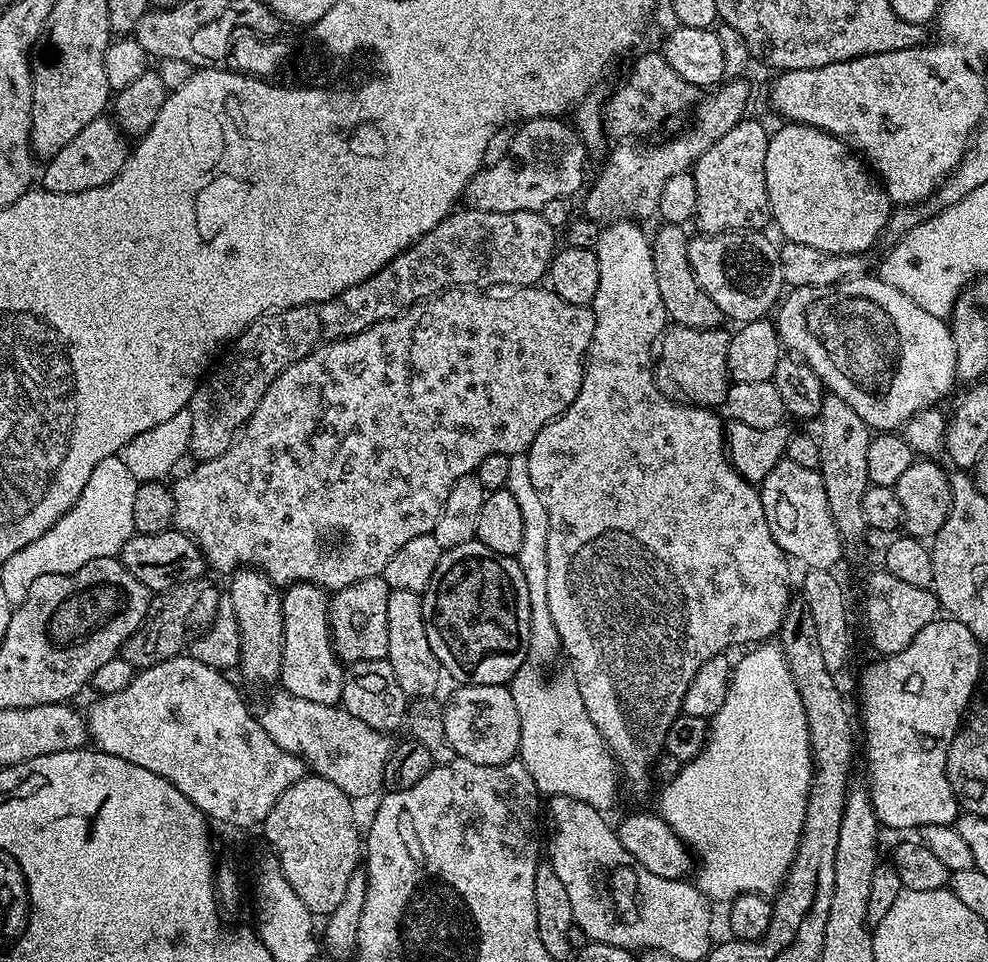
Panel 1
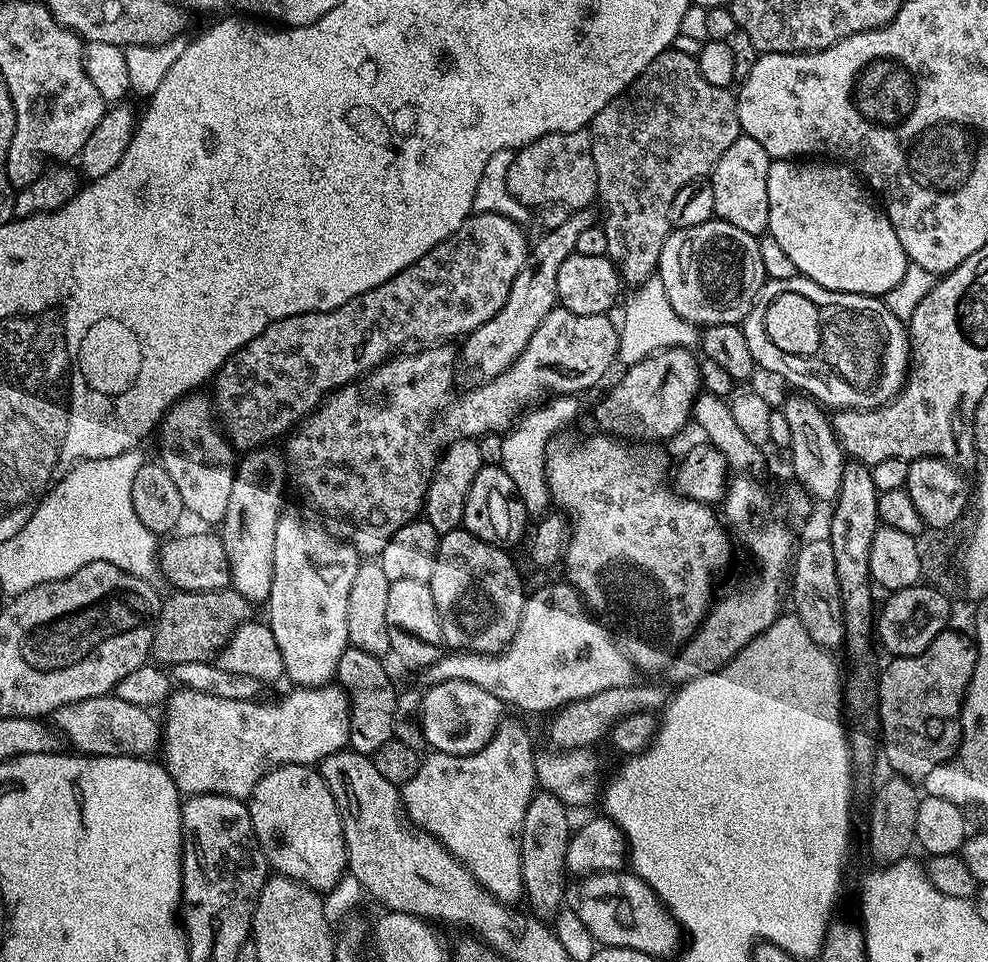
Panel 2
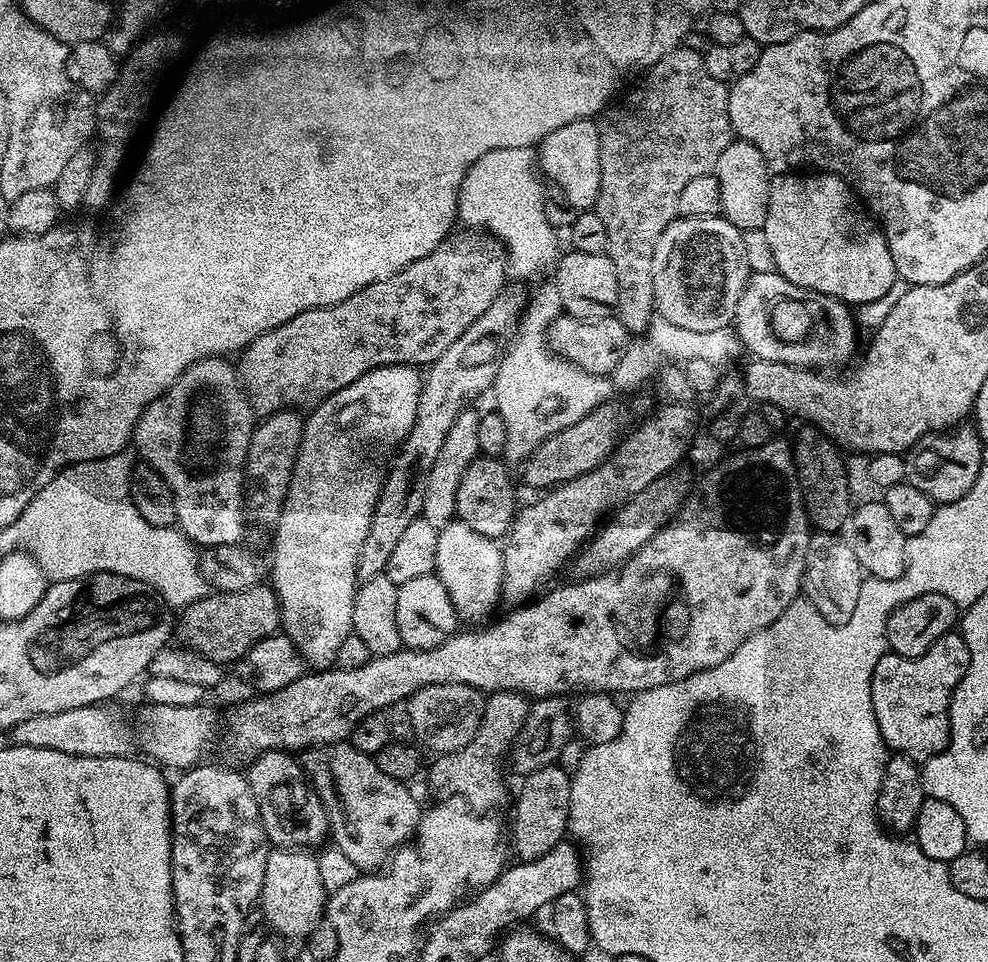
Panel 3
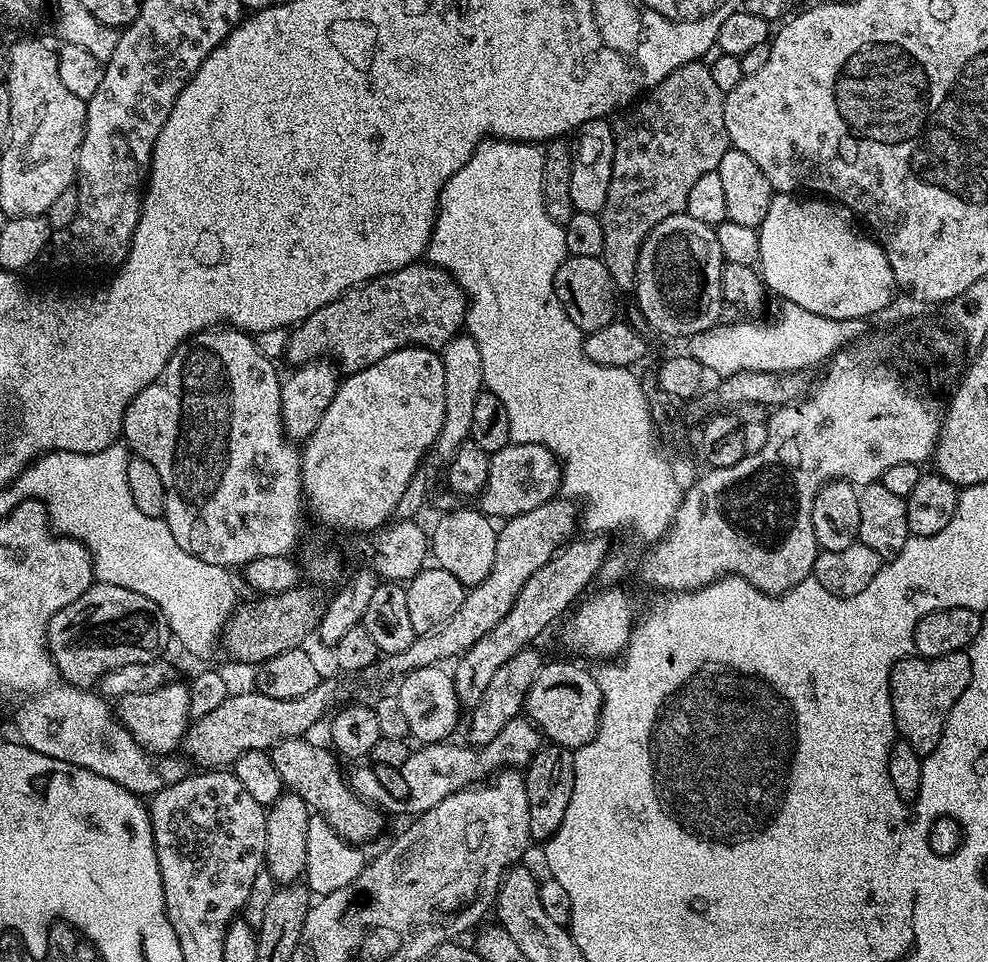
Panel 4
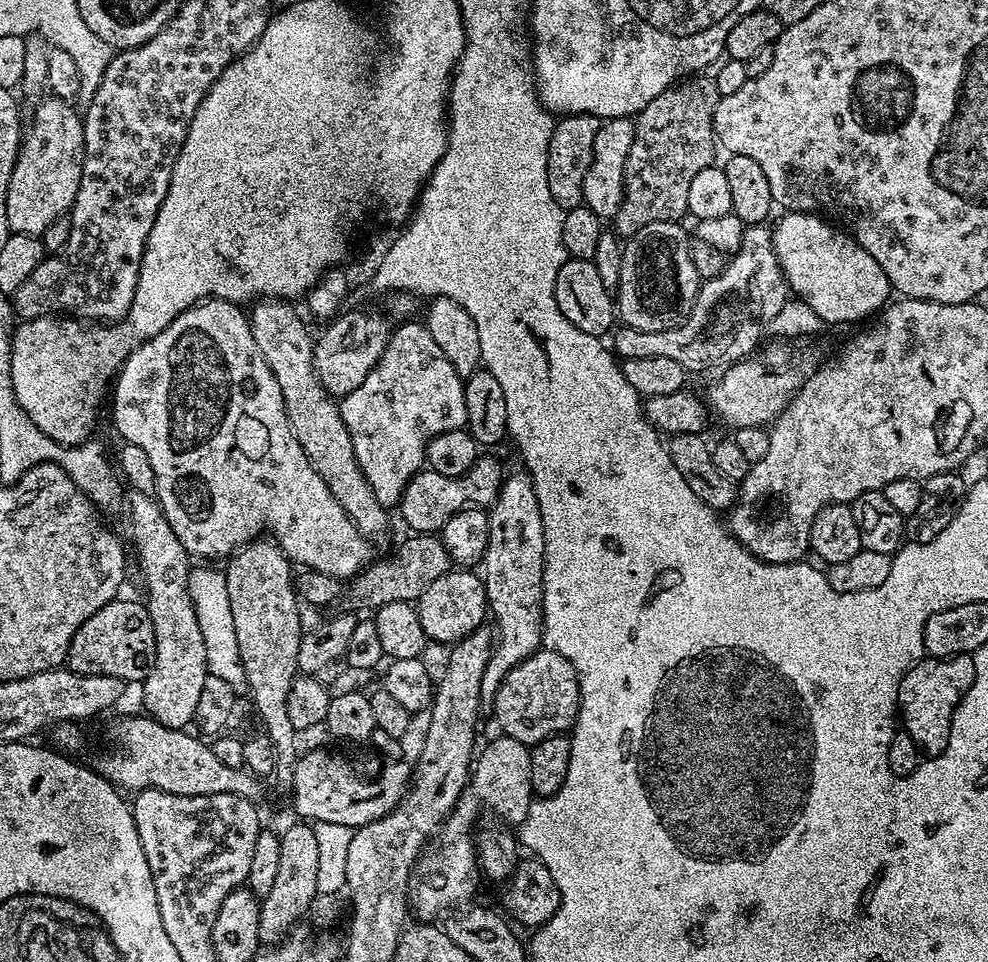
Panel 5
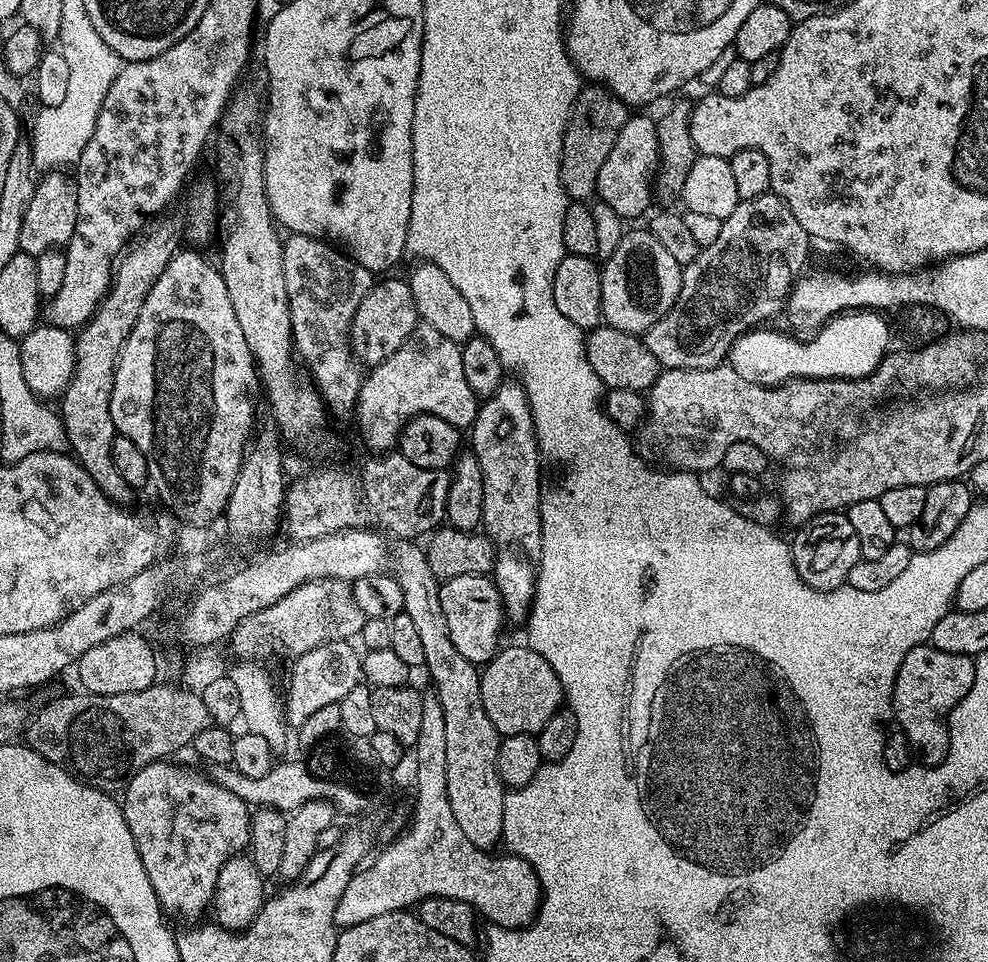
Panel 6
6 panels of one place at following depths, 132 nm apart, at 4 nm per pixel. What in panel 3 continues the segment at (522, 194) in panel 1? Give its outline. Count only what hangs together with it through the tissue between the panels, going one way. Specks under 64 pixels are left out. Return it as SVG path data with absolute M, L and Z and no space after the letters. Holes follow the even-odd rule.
M595 119L570 122L554 130L554 134L546 134L546 138L538 145L538 168L543 179L548 179L549 185L559 188L561 194L577 210L595 209L602 182L599 145L600 130Z

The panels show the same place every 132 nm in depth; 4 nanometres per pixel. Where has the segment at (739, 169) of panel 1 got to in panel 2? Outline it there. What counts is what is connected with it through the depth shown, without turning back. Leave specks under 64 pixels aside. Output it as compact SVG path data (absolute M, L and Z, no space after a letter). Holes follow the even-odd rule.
M741 134L730 142L713 165L710 173L712 201L714 202L715 219L730 222L730 226L738 226L738 230L746 230L746 234L759 237L767 233L770 218L770 202L766 194L766 182L772 160L762 150L762 145L754 142L754 138Z

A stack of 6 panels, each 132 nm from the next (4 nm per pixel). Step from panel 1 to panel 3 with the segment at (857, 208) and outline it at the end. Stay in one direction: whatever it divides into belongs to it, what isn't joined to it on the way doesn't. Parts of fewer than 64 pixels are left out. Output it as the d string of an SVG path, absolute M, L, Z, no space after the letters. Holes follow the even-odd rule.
M831 172L777 175L770 184L768 213L763 227L766 239L770 241L770 250L774 252L776 271L799 288L833 296L849 306L881 300L887 292L893 291L892 283L897 283L898 277L888 242L883 231L870 219L869 213L864 210L859 212L856 204L857 197L848 181Z

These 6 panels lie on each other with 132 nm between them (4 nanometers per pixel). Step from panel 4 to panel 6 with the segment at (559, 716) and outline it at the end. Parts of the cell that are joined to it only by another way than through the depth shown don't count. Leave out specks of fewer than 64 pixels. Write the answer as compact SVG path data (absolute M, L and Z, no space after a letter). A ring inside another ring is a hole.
M527 646L501 647L496 655L483 665L480 672L480 693L482 706L501 737L513 736L519 732L540 732L542 726L546 726L546 722L550 722L553 714L565 703L558 674L554 674L542 654Z

